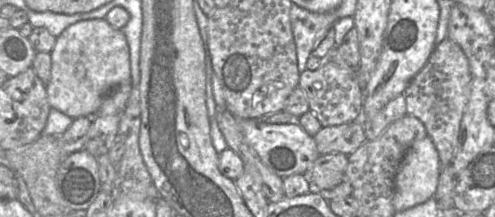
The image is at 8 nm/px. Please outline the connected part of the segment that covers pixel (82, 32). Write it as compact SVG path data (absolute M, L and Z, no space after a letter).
M105 19L78 21L68 26L58 37L51 52L51 74L46 84L46 93L52 108L76 119L97 114L104 97L115 87L130 82L129 47L120 29L113 28Z

